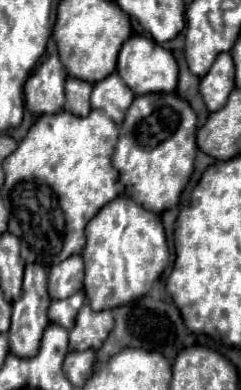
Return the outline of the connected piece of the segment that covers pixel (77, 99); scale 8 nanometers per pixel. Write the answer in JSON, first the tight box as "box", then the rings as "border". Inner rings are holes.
{"box":[64,77,92,117],"border":[[[68,77],[64,111],[86,117],[90,113],[90,93],[92,93],[92,85],[88,81],[78,81],[74,77]]]}

